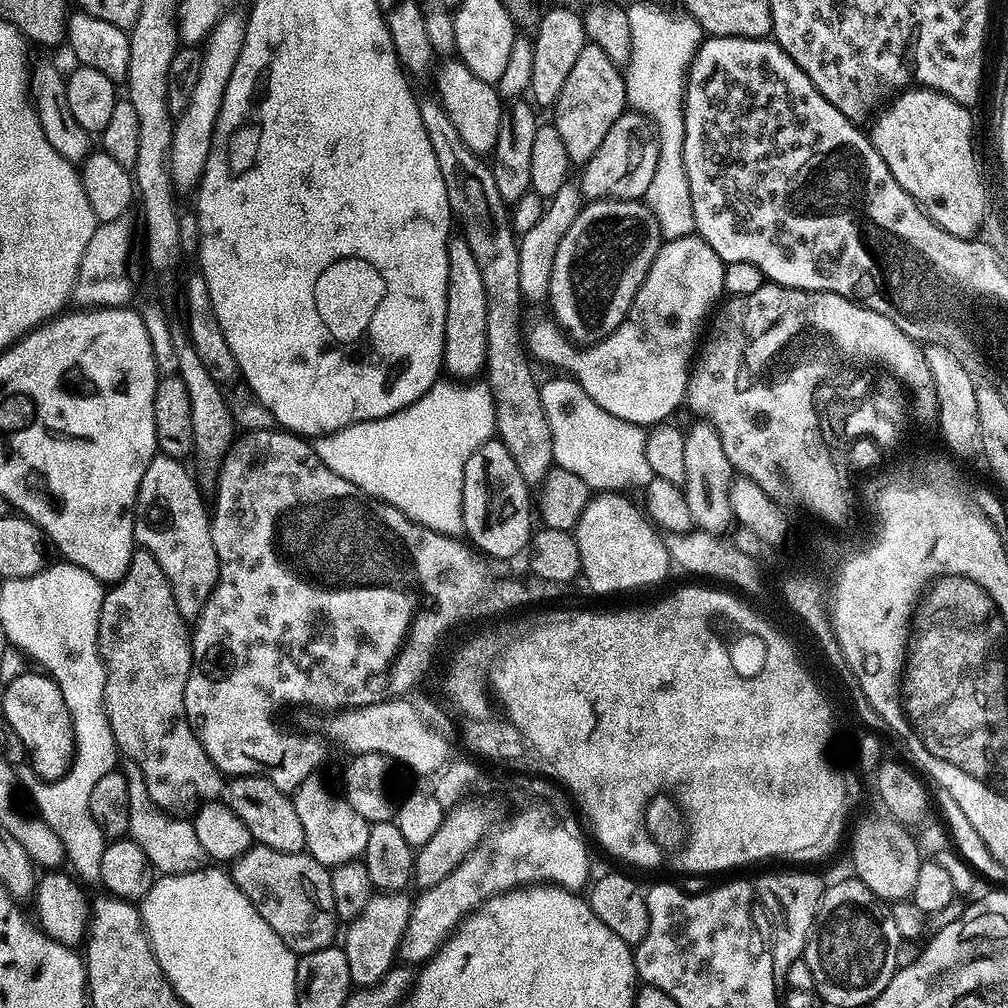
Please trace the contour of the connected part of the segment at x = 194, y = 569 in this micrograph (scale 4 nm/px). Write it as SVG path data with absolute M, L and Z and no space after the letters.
M163 454L153 455L152 460L144 465L142 482L136 495L134 534L136 544L152 555L158 562L158 566L162 566L162 574L170 582L178 610L184 616L185 621L192 622L199 617L200 611L204 609L205 602L214 590L220 573L220 563L218 554L214 550L210 512L207 507L204 509L204 500L200 497L202 489L197 477L191 471L188 473L183 468L184 466L181 461Z

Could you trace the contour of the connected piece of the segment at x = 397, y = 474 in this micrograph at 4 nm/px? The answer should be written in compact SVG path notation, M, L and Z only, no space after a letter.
M437 382L422 398L415 400L402 411L381 420L363 420L336 432L315 437L314 447L318 458L346 482L354 482L368 496L383 500L394 506L408 520L421 524L443 536L457 538L465 535L464 515L462 514L462 482L464 467L478 446L493 439L496 431L496 411L492 393L484 382Z

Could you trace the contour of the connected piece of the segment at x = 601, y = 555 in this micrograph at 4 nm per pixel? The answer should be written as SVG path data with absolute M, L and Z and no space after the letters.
M601 492L588 501L586 510L582 510L580 521L576 523L574 535L578 542L580 571L595 592L628 592L631 588L644 588L647 584L656 584L668 576L670 561L664 545L664 536L655 524L639 507L627 500L627 495L619 492Z

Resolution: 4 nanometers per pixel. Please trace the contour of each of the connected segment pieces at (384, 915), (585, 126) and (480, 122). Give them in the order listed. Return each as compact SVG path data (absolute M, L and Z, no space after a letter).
M377 891L362 906L360 913L347 921L345 928L348 929L345 932L343 929L342 932L342 947L346 954L346 962L350 962L350 978L353 985L373 984L394 967L400 938L412 912L412 900L404 895L403 891Z
M589 42L585 43L582 54L578 54L566 77L566 82L562 82L562 90L554 105L554 123L566 146L569 161L573 165L583 166L590 158L594 158L594 150L602 146L602 138L606 138L610 126L614 126L616 119L625 110L623 71L606 56L605 50Z
M452 58L441 64L444 65L441 66L440 73L439 68L435 73L435 95L446 114L450 114L450 122L454 122L462 142L466 142L466 146L470 146L470 150L477 156L487 157L498 142L498 126L505 110L502 97L493 85L482 82L482 78L474 78L474 74L470 74L470 70L459 59Z

